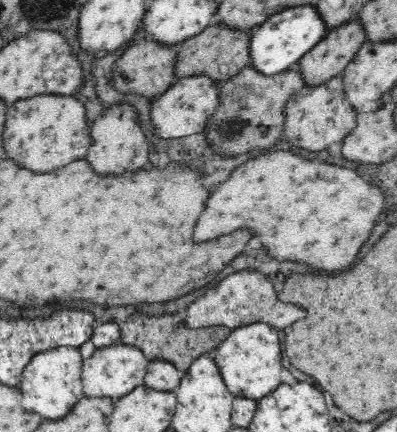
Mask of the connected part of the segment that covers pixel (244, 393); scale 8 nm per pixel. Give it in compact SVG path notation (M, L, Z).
M256 322L231 329L227 338L211 351L228 391L235 397L260 398L273 392L281 384L281 342L271 325Z

